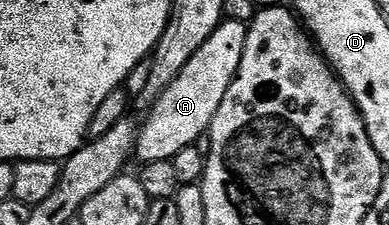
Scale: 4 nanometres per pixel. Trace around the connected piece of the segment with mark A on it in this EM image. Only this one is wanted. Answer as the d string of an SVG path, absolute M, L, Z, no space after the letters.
M225 19L214 31L214 35L210 35L210 39L206 39L206 43L202 43L202 47L198 47L198 51L194 51L194 59L190 59L190 63L186 63L186 67L182 67L182 71L178 75L178 79L174 79L174 83L170 83L170 87L166 87L166 91L162 91L162 95L154 103L154 107L149 109L143 118L140 134L136 136L136 148L134 150L137 158L141 162L149 161L171 161L174 155L178 155L178 151L182 151L187 145L195 145L201 139L200 136L207 134L212 128L212 120L218 111L218 107L222 107L222 99L226 99L226 91L230 87L232 80L236 78L238 67L242 63L242 51L246 51L246 35L248 34L248 26L242 21L232 21Z

